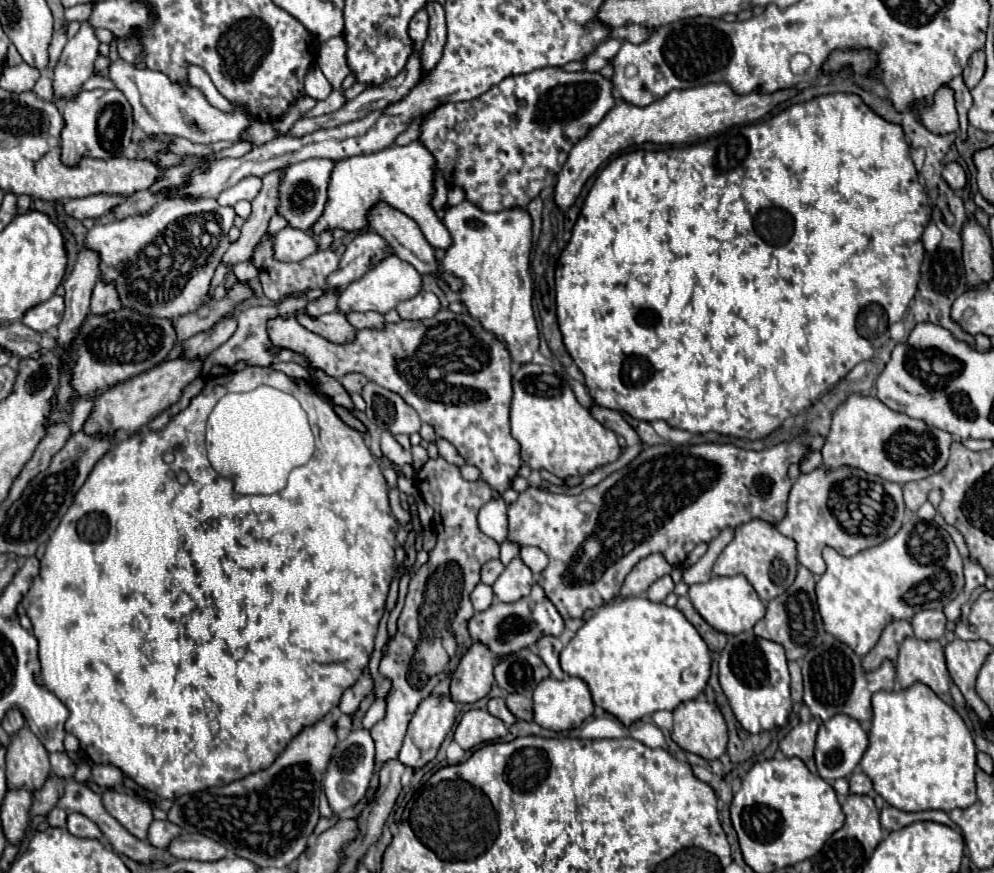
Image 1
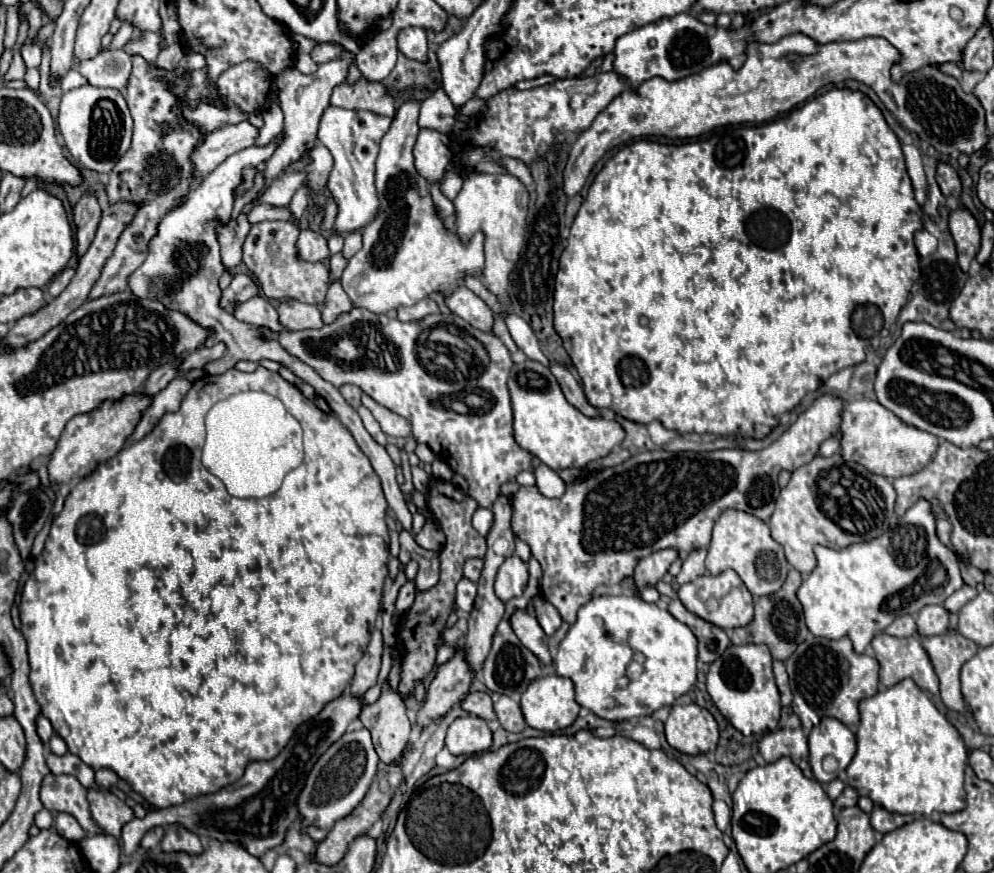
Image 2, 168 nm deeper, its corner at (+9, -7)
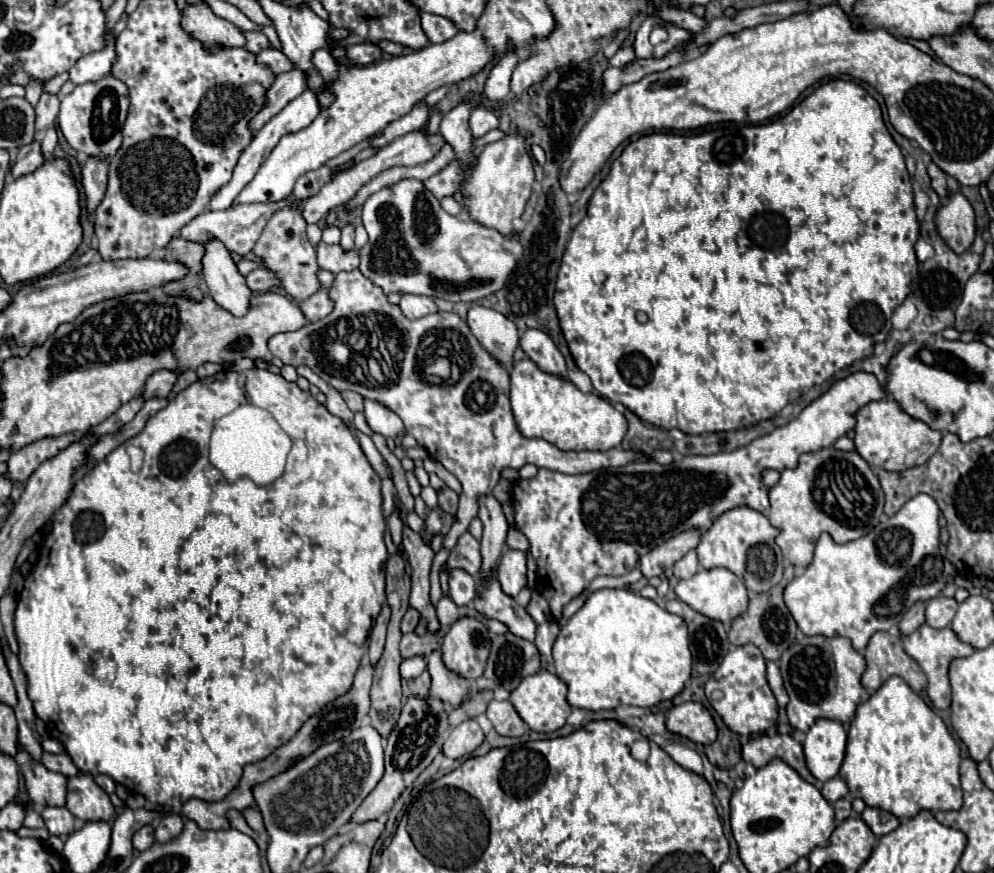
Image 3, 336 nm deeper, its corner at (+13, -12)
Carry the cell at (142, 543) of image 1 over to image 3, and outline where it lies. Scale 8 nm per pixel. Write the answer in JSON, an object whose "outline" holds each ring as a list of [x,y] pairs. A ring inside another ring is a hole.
{"outline":[[[261,368],[217,372],[215,376],[197,380],[181,390],[167,408],[157,412],[141,434],[97,462],[75,484],[69,500],[55,516],[49,534],[37,548],[37,562],[25,578],[25,588],[19,594],[15,634],[19,642],[19,662],[27,674],[27,692],[35,714],[47,724],[49,736],[65,746],[65,752],[81,772],[91,776],[107,774],[129,792],[141,794],[151,806],[169,806],[177,810],[191,798],[217,802],[239,784],[245,764],[259,762],[279,746],[287,744],[305,720],[351,688],[359,662],[367,652],[367,636],[385,602],[387,548],[383,532],[387,522],[381,514],[381,480],[349,428],[297,384]],[[245,402],[269,410],[293,440],[285,474],[281,480],[269,484],[269,488],[257,488],[255,484],[249,484],[249,480],[225,484],[221,474],[207,462],[207,442],[213,420],[233,412],[233,408]],[[129,444],[139,446],[145,452],[145,462],[139,472],[131,472],[127,466],[125,448]]]}

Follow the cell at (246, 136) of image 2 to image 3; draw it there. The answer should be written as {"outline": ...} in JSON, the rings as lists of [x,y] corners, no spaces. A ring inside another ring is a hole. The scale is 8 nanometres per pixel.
{"outline":[[[285,72],[275,78],[271,88],[265,92],[265,104],[263,108],[255,114],[255,118],[249,120],[249,130],[259,132],[275,114],[279,114],[285,104],[289,104],[293,98],[297,98],[305,90],[305,78],[301,72]]]}

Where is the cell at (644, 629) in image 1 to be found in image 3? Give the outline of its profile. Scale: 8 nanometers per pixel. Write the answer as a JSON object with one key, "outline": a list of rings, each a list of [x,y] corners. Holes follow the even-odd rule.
{"outline":[[[621,588],[597,590],[587,598],[583,608],[561,626],[553,644],[553,660],[557,676],[569,686],[569,704],[593,712],[613,710],[617,706],[653,708],[665,700],[673,700],[685,688],[693,668],[685,620],[659,608],[653,600]]]}

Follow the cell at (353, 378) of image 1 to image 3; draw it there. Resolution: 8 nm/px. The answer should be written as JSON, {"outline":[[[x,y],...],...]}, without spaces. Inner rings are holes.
{"outline":[[[343,392],[341,394],[343,396],[343,400],[347,402],[347,406],[353,410],[353,412],[361,412],[363,410],[363,398],[357,394],[357,392]]]}

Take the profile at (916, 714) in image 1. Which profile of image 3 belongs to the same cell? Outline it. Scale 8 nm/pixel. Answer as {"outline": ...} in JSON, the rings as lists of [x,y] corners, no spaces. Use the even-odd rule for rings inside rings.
{"outline":[[[891,676],[867,702],[857,706],[839,776],[847,782],[851,798],[863,798],[867,806],[887,810],[897,818],[913,818],[921,810],[961,808],[959,762],[961,750],[941,716],[903,678]]]}

